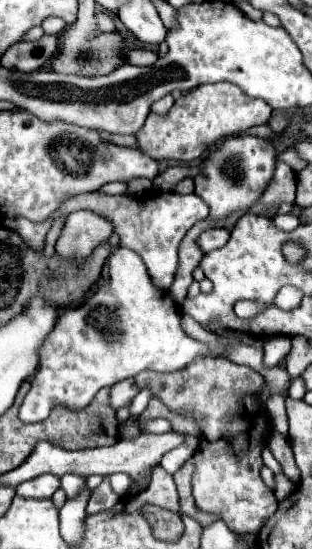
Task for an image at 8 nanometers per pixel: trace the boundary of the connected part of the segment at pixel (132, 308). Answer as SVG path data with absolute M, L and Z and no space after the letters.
M118 247L110 259L110 279L80 307L66 309L58 319L54 333L46 339L40 353L38 373L30 379L32 389L20 407L20 419L26 423L44 421L54 405L84 409L102 387L136 377L140 371L172 373L184 369L200 357L224 357L228 343L262 347L260 337L240 331L220 333L222 345L210 347L190 339L180 325L180 309L166 291L154 287L146 265L138 253Z

